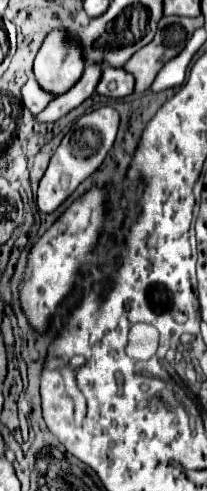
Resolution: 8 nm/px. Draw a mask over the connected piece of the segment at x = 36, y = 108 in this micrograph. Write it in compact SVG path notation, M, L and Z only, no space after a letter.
M30 78L22 88L20 88L20 100L22 104L32 112L38 114L40 110L44 110L44 106L48 106L52 98L52 94L44 94L44 90L40 90L38 82L34 78Z

